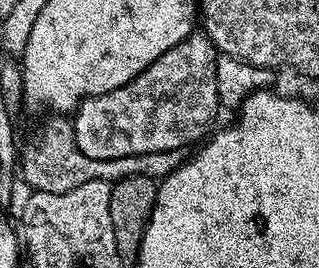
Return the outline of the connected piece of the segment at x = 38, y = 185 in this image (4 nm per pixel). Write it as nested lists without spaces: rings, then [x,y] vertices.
[[[62,113],[47,115],[39,133],[19,153],[19,173],[21,179],[34,192],[45,194],[64,194],[82,183],[91,181],[110,181],[112,183],[143,174],[156,181],[163,180],[190,157],[189,147],[173,148],[167,152],[146,152],[145,155],[121,156],[120,159],[92,159],[81,151],[75,141],[74,122]]]

